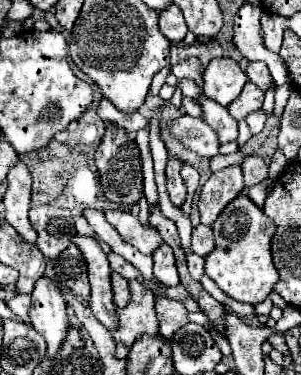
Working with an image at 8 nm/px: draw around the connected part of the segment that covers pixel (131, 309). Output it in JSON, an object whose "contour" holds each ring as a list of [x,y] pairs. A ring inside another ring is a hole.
{"contour":[[[131,282],[131,300],[123,310],[117,310],[117,328],[111,332],[117,344],[115,358],[125,358],[133,342],[143,336],[155,336],[159,330],[155,316],[155,296],[139,282]]]}

